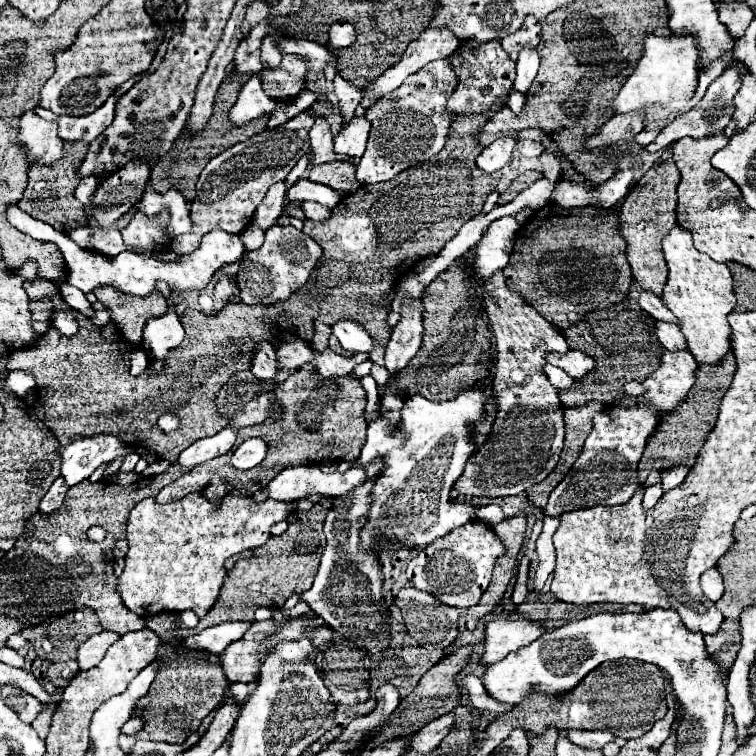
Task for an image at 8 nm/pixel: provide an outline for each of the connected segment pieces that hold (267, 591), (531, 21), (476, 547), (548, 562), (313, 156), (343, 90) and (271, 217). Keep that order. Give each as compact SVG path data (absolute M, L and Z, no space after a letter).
M314 504L308 512L302 510L294 510L286 522L288 522L288 530L284 534L280 534L278 538L270 538L262 548L254 550L254 558L248 560L238 560L236 566L228 572L228 578L220 590L220 600L216 600L216 604L212 606L212 610L200 618L196 628L184 628L174 624L172 614L156 614L150 616L146 620L146 626L150 630L154 630L164 642L172 640L172 638L188 638L188 636L196 636L198 632L222 624L222 622L234 622L234 620L254 620L254 610L258 606L266 606L266 608L282 608L284 602L292 596L292 594L302 594L306 590L312 588L314 576L318 572L320 566L320 556L324 552L324 518L326 518L328 510L322 504Z
M528 16L522 24L522 28L510 36L506 36L502 42L502 48L510 52L522 52L522 50L532 50L540 42L540 24L536 18Z
M470 520L468 524L454 528L440 540L432 542L428 548L420 550L408 562L406 576L414 584L414 588L430 592L438 602L452 608L470 608L478 604L484 588L488 588L494 562L500 554L504 554L504 546L500 544L492 528L478 520Z
M542 530L538 542L536 542L535 552L538 554L538 567L536 570L535 578L532 582L534 591L540 591L544 586L552 568L554 568L554 546L552 546L552 534L548 530Z
M316 118L312 130L308 132L310 136L310 162L314 166L324 164L324 162L332 162L332 160L342 160L342 162L350 162L354 164L354 158L350 156L340 156L334 152L332 148L332 132L330 132L330 124L324 118Z
M336 74L336 78L334 78L334 94L338 98L340 114L342 116L352 116L358 102L360 102L360 98L362 98L362 92L354 84L350 84L346 78Z
M285 182L273 184L270 186L270 190L266 192L264 200L260 202L260 206L256 208L256 214L254 214L254 224L258 224L262 230L266 230L268 226L276 224L276 220L282 216L284 192L286 192Z

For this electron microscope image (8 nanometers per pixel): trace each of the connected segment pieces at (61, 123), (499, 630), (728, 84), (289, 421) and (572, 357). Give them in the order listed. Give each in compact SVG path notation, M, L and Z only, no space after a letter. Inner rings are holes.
M110 96L96 112L92 112L88 116L78 116L78 118L74 118L74 116L58 116L56 118L58 136L62 140L92 142L112 122L114 102L116 102L116 96Z
M510 618L510 620L492 620L484 626L484 654L480 656L480 664L500 662L510 652L528 646L532 640L540 638L546 630L524 618Z
M726 66L726 70L708 86L708 92L704 94L704 104L696 104L690 112L674 118L674 122L670 122L666 128L660 130L660 134L656 136L656 140L652 144L646 146L648 152L658 152L658 150L664 150L666 146L674 144L676 140L684 138L684 136L692 136L692 138L704 138L708 134L714 134L714 132L720 132L728 126L728 122L732 120L732 112L734 112L734 104L732 104L732 98L736 96L738 88L740 88L740 80L744 78L744 74L740 72L740 68L736 66Z
M302 368L300 372L294 372L288 380L276 384L272 394L274 394L274 402L280 404L282 414L278 420L270 418L264 422L268 426L276 426L276 432L272 432L272 436L264 436L264 442L268 444L268 452L266 452L266 458L262 460L262 464L258 464L252 470L238 472L230 466L228 456L224 454L224 456L218 456L216 460L210 460L208 464L196 466L194 470L182 474L176 482L162 488L158 498L160 500L176 500L176 498L184 498L190 492L200 492L210 484L210 478L214 474L224 478L230 484L230 488L246 490L246 494L254 494L260 488L264 488L268 484L268 480L286 466L322 464L322 462L328 462L334 458L336 458L336 462L354 462L356 460L356 456L360 454L360 448L364 446L368 424L364 418L366 392L354 376L342 376L340 380L312 380L312 368ZM328 446L336 446L336 450L328 458L320 460L318 458L320 450L328 448Z
M568 350L564 354L548 352L546 354L546 362L562 368L572 378L582 378L586 372L590 372L594 368L594 360L588 358L588 356L584 356L578 350Z

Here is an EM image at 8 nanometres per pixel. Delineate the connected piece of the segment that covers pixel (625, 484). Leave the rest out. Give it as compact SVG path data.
M666 350L660 360L660 368L652 372L642 386L646 388L644 394L636 398L632 406L604 406L604 410L596 412L592 418L592 432L588 434L580 456L564 476L564 480L552 490L548 504L544 506L544 516L560 516L564 512L592 508L592 506L614 506L624 504L632 492L640 486L636 466L646 446L648 436L658 426L660 418L668 412L674 412L678 404L686 398L688 390L696 378L696 358L690 350Z

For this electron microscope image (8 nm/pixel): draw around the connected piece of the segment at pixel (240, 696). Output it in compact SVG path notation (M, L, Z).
M232 682L232 684L230 684L230 694L232 694L232 698L236 698L236 702L238 702L238 704L244 704L244 702L246 702L246 698L250 696L252 688L254 688L252 684Z

